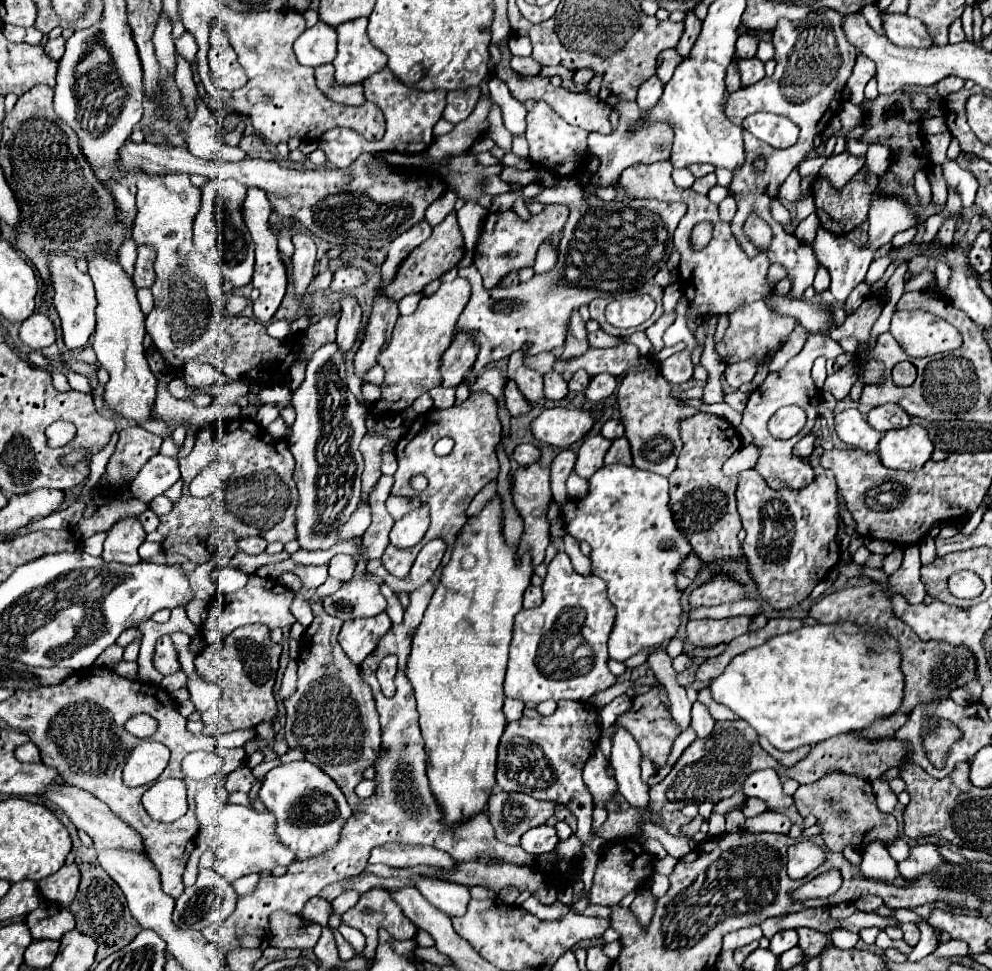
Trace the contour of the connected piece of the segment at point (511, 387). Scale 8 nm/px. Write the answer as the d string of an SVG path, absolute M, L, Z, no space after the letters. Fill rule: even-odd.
M509 380L505 384L505 404L507 404L507 410L511 416L521 416L531 410L529 402L523 398L523 394L519 392L519 388L513 380Z

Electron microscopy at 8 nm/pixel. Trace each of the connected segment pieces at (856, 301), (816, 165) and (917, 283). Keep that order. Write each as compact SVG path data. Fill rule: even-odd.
M861 282L856 288L851 292L849 297L844 303L845 312L849 315L862 304L862 302L870 294L870 287L865 283Z
M813 158L813 160L803 160L799 164L799 174L805 178L805 176L813 176L813 174L819 174L821 170L821 164L825 162L825 158Z
M925 270L916 277L910 278L904 287L904 292L926 289L931 282L935 281L935 273Z

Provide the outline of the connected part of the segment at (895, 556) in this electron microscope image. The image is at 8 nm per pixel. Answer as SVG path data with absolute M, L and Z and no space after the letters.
M895 548L891 554L887 554L885 556L885 562L883 562L883 572L885 574L893 574L899 566L901 566L901 560L903 560L903 550L899 550L899 548Z

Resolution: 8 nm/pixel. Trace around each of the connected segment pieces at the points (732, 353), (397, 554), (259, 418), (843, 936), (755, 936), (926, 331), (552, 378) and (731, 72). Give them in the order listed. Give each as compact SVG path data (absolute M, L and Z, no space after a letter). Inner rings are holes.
M763 300L739 306L737 310L729 312L727 318L729 318L729 328L725 330L723 340L715 344L715 352L723 358L725 364L741 362L741 360L747 360L751 356L755 356L761 364L769 362L771 356L787 342L789 334L795 328L795 320L791 320L791 316L775 314L773 310L767 308L767 304Z
M471 394L463 404L459 404L459 406L451 406L451 408L433 408L433 410L429 410L429 412L425 412L425 414L419 414L415 420L413 420L413 424L411 424L411 428L405 432L405 436L399 440L399 444L397 444L397 448L395 448L395 456L397 456L397 462L399 462L399 468L397 468L397 472L395 472L393 479L395 484L391 488L391 495L403 495L404 493L409 493L409 481L411 480L411 476L415 476L415 474L423 474L427 480L429 480L429 484L427 484L427 488L423 490L421 493L414 493L412 491L411 496L409 497L419 497L422 504L425 504L431 508L431 524L429 524L429 530L427 530L427 534L425 534L425 538L419 542L419 544L415 544L415 546L411 546L411 548L405 548L405 550L399 550L399 548L395 548L395 546L387 546L385 548L385 554L381 556L381 562L383 562L383 566L387 568L387 572L389 574L393 574L393 576L397 576L397 578L407 578L409 576L409 570L411 570L411 566L413 566L413 560L415 560L415 550L421 550L429 540L433 540L433 538L441 538L445 544L447 544L447 552L445 552L445 562L449 560L449 556L451 556L451 550L453 550L453 544L455 544L455 538L457 538L457 534L459 534L459 530L461 530L461 526L467 522L467 516L463 514L465 512L465 508L469 506L469 502L475 498L475 494L485 486L485 484L489 484L491 480L495 480L497 478L497 474L499 474L499 462L497 462L497 454L495 454L495 446L497 446L497 442L501 440L501 422L499 422L499 418L497 418L497 402L495 402L495 398L491 396L491 394ZM443 436L449 436L449 438L453 438L453 442L455 442L455 446L453 446L453 450L451 450L451 454L447 454L447 456L443 456L443 458L439 458L435 452L433 452L433 444L439 440L439 438L443 438Z
M265 403L259 409L254 422L261 426L262 428L266 428L271 422L276 420L279 417L279 407L273 403Z
M837 929L830 933L830 940L833 946L841 949L851 949L855 947L860 936L845 929Z
M759 925L729 932L723 938L722 950L736 950L754 940L760 940L762 936L763 933Z
M897 310L891 334L899 346L915 358L925 358L961 346L961 332L927 310Z
M551 370L549 374L545 374L545 398L549 398L549 400L561 400L567 394L569 394L567 380L559 372Z
M737 54L733 56L733 62L729 64L729 68L727 68L727 74L725 74L725 84L727 84L727 90L729 92L737 92L743 84L741 84L741 74L739 74L739 70L737 70Z

